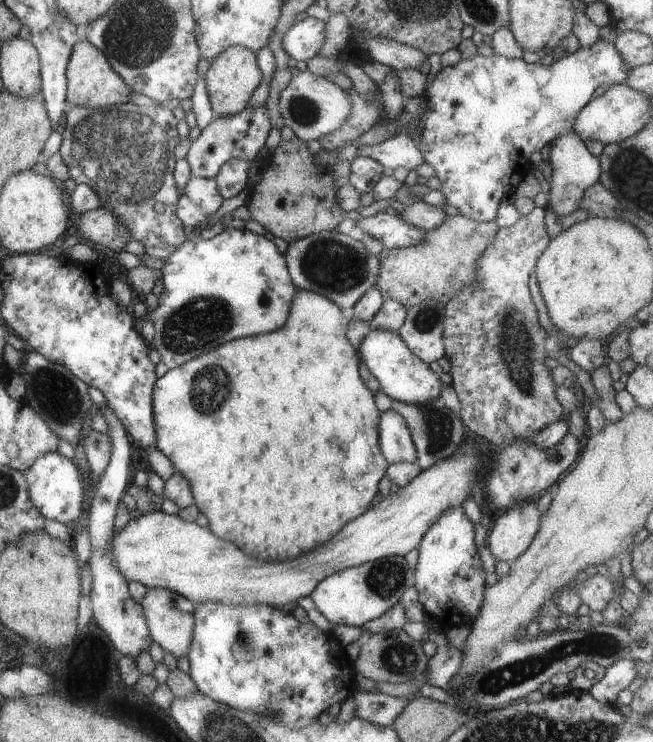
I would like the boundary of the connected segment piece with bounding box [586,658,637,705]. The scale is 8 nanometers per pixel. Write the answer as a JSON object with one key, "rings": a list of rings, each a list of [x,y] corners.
{"rings":[[[627,658],[616,660],[606,668],[604,677],[586,691],[601,704],[613,705],[617,702],[620,692],[635,678],[635,674],[637,674],[635,660]]]}

